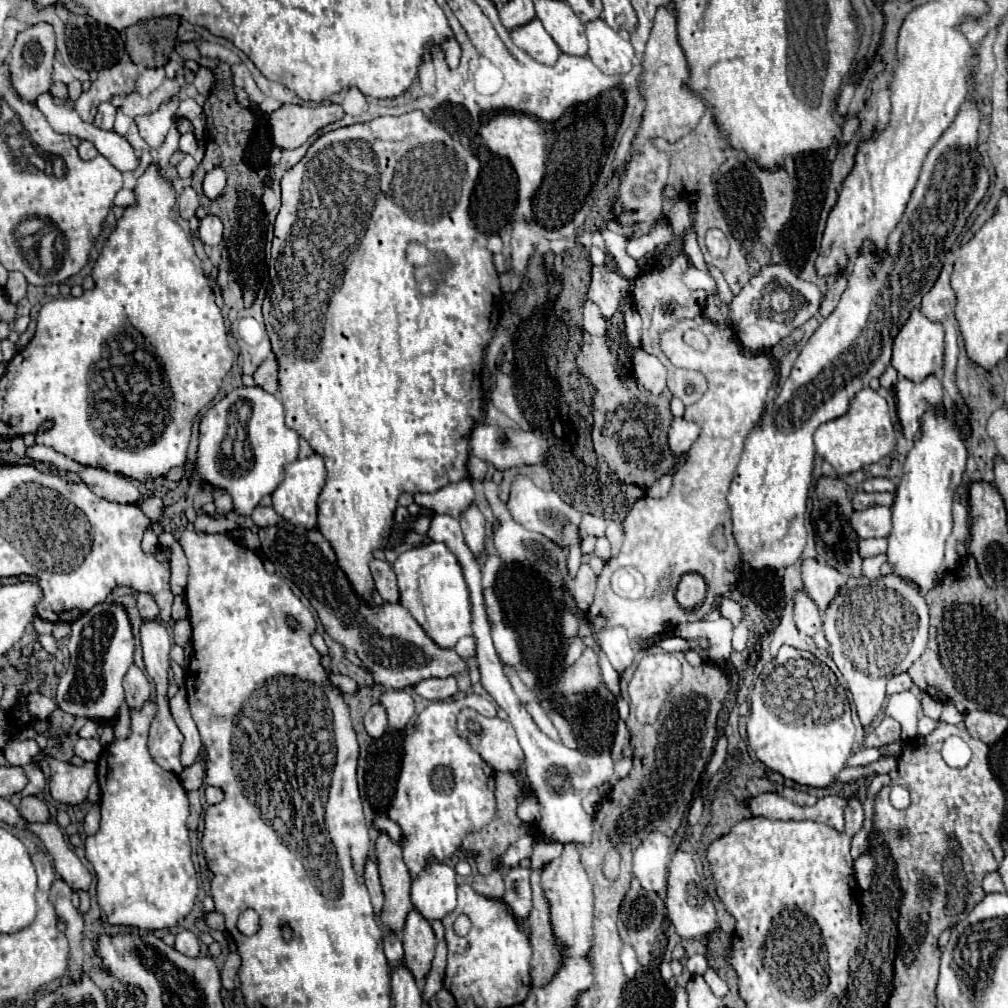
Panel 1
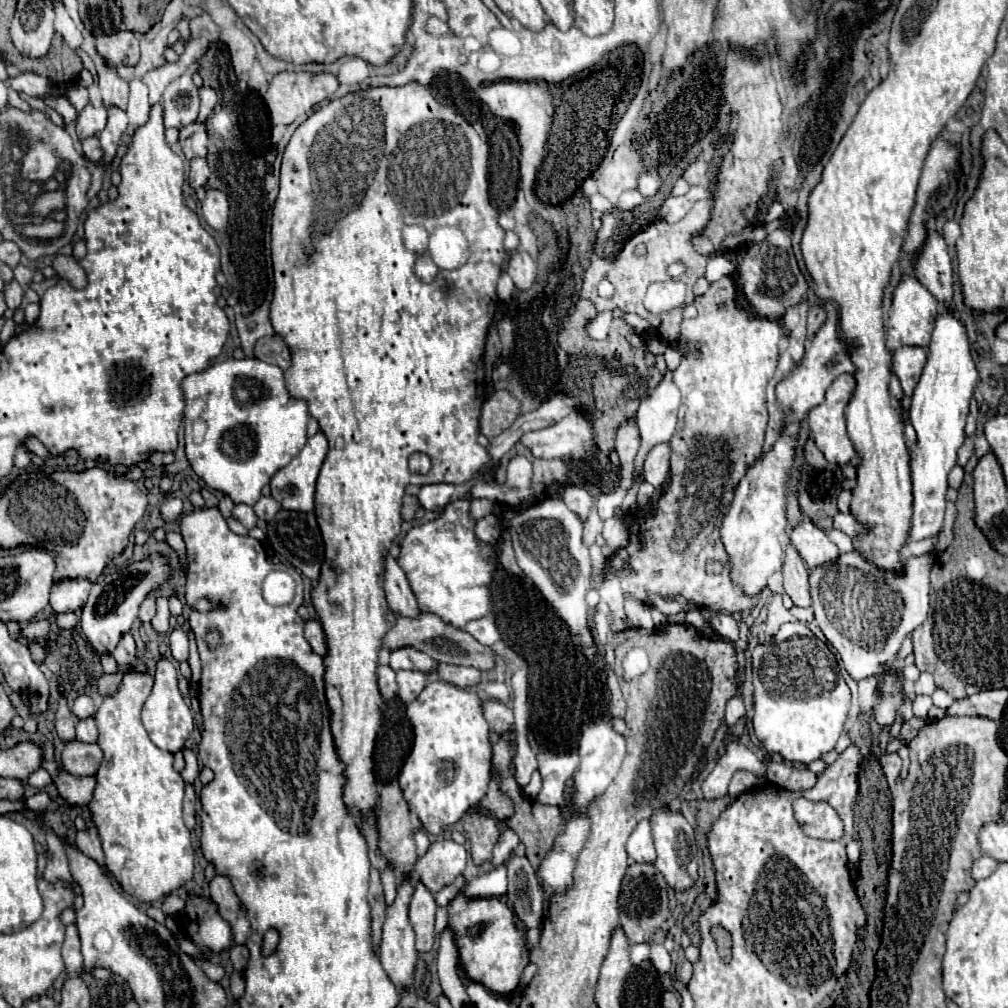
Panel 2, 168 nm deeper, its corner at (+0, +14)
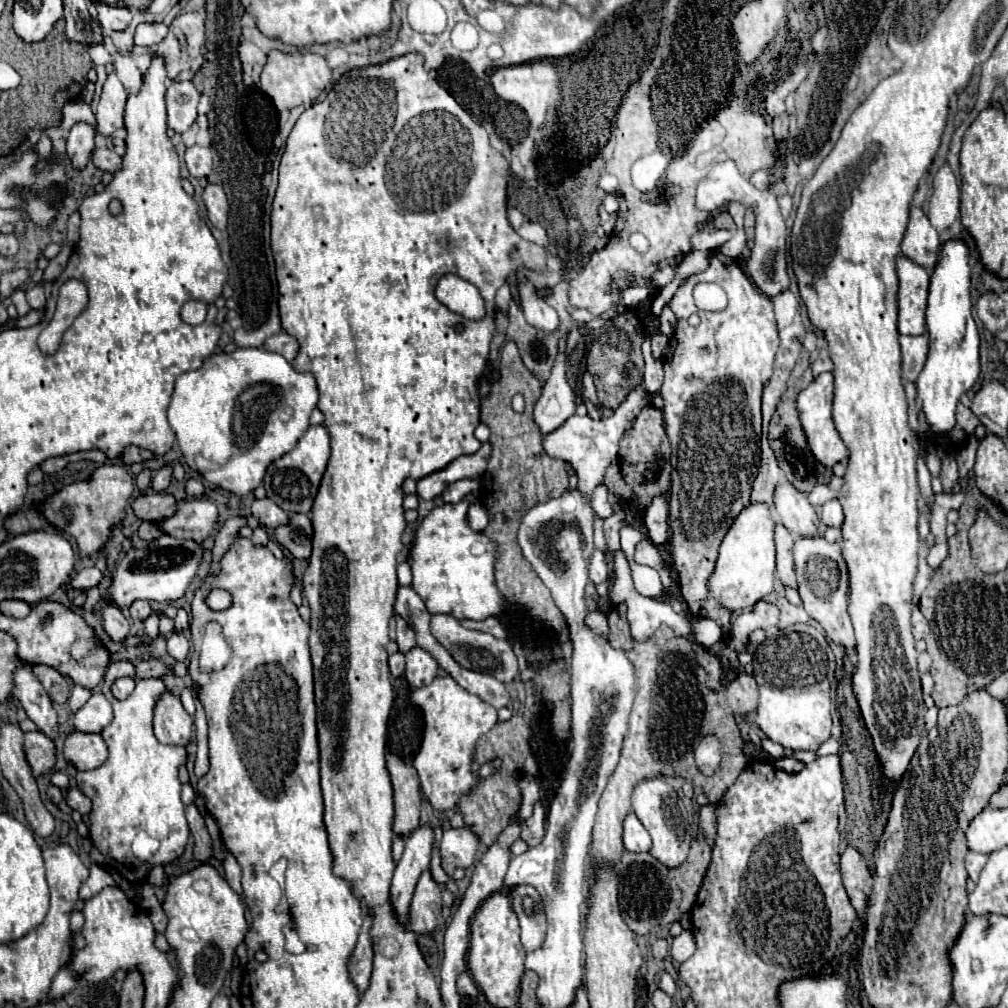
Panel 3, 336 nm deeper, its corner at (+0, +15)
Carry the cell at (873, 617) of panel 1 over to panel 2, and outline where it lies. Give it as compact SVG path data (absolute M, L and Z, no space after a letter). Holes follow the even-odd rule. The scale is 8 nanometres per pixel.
M844 552L836 560L826 562L816 568L808 568L812 610L818 628L824 632L826 640L838 650L844 668L854 680L872 678L886 670L886 664L892 662L896 652L902 646L902 640L912 634L928 614L928 590L930 590L930 570L934 558L930 554L910 558L904 562L904 574L888 574L876 570L870 562L864 562L856 552Z

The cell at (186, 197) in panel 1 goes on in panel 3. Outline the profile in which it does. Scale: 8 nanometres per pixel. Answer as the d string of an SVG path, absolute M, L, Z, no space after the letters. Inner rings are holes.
M188 147L186 149L186 167L190 171L192 177L196 179L202 179L202 177L208 177L210 171L212 171L212 151L208 147Z

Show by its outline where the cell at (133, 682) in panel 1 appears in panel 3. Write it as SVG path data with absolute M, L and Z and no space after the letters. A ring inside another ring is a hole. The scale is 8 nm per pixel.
M102 601L102 617L104 617L104 629L108 633L108 637L116 643L122 643L128 639L128 633L130 633L130 625L128 625L128 619L124 617L124 613L114 607L114 605L108 605Z

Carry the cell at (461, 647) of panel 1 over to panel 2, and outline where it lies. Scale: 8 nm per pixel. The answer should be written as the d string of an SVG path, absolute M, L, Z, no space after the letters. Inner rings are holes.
M492 616L472 620L472 622L468 622L468 624L464 626L464 630L466 630L468 634L472 634L478 642L486 644L486 646L492 646L496 640L500 640L500 632L498 632Z

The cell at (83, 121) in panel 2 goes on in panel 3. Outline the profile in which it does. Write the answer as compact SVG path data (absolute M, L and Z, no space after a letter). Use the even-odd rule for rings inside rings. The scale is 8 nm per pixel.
M76 123L70 129L70 135L66 139L66 153L74 161L74 167L82 169L88 163L90 153L94 149L94 139L96 139L96 129L88 123Z

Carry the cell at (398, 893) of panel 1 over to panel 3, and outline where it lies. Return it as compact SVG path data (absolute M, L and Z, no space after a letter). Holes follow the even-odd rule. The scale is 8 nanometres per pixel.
M386 757L388 773L394 787L394 835L408 837L412 829L418 829L420 821L420 783L416 771L402 759Z

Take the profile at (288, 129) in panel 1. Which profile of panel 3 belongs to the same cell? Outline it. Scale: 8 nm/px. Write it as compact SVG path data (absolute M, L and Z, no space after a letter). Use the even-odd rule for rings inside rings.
M272 51L268 55L268 63L262 71L260 77L260 89L272 97L274 105L278 111L284 109L294 109L298 105L312 105L328 87L332 79L332 69L328 67L326 59L314 53L304 53L304 55L286 55L280 51Z

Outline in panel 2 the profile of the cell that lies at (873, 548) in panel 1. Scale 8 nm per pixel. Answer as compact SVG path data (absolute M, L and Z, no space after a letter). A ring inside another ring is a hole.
M838 512L834 516L834 528L846 532L850 538L856 538L864 530L864 526L860 522L856 522L856 518L852 518L852 514L842 514L842 512Z

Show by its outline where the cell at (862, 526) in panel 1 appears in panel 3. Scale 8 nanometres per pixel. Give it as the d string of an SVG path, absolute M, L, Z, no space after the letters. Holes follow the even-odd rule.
M816 485L814 491L808 493L808 499L810 499L810 503L812 503L814 507L822 507L826 501L836 499L836 493L834 493L830 487L826 487L826 485Z

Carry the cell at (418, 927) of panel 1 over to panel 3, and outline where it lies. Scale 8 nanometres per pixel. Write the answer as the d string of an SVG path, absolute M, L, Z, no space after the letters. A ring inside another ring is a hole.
M424 871L410 903L410 929L418 935L432 933L440 923L440 907L440 887L432 881L430 871Z

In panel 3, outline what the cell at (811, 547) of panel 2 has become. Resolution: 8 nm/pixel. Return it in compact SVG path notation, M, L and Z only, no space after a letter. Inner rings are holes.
M782 483L776 487L774 507L780 523L790 533L800 537L820 535L820 519L808 501L808 495L794 489L792 483Z

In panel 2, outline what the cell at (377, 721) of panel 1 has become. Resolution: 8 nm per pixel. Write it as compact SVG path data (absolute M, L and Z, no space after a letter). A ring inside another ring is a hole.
M386 664L386 666L378 666L378 686L380 692L384 696L384 700L390 700L396 696L398 684L396 684L396 672Z

